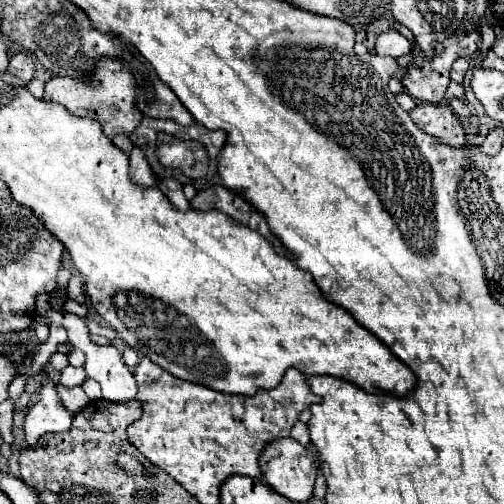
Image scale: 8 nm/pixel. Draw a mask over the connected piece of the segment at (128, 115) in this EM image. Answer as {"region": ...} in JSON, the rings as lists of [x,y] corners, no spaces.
{"region":[[[111,57],[97,59],[95,69],[85,79],[51,77],[47,81],[45,93],[43,93],[43,99],[61,103],[73,115],[97,119],[103,125],[103,131],[109,139],[113,139],[117,133],[129,135],[141,123],[143,115],[135,107],[135,97],[137,97],[137,77],[133,75],[133,71],[125,63],[121,63],[117,59],[111,59]]]}

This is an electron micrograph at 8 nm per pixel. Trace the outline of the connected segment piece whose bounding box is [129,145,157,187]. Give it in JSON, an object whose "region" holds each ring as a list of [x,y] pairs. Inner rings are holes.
{"region":[[[133,147],[131,151],[131,179],[137,183],[137,185],[145,185],[145,187],[151,187],[155,185],[155,175],[149,167],[149,161],[145,159],[145,153],[141,151],[141,147]]]}

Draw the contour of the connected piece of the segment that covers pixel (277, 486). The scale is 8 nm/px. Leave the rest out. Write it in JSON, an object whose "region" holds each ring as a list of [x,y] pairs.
{"region":[[[283,437],[283,439],[275,439],[275,441],[267,443],[265,449],[261,451],[259,467],[261,467],[261,481],[265,485],[269,485],[275,493],[283,495],[285,499],[305,503],[313,497],[313,485],[315,485],[315,477],[317,477],[317,463],[315,463],[313,453],[307,447],[299,445],[295,439]]]}

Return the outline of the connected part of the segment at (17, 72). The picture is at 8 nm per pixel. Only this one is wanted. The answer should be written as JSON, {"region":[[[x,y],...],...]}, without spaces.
{"region":[[[15,53],[9,59],[7,71],[13,73],[15,77],[19,77],[23,83],[29,83],[33,79],[33,73],[35,73],[35,61],[29,53]]]}

